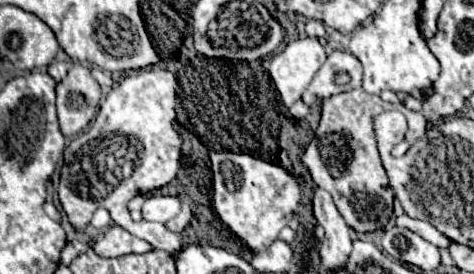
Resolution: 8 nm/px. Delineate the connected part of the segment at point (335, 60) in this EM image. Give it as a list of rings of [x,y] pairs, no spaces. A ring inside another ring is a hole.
[[[334,51],[328,55],[324,65],[318,69],[318,73],[314,75],[314,79],[308,85],[302,99],[308,105],[312,105],[312,101],[316,97],[326,99],[330,95],[356,89],[356,87],[360,87],[360,83],[362,83],[360,61],[352,53]]]

